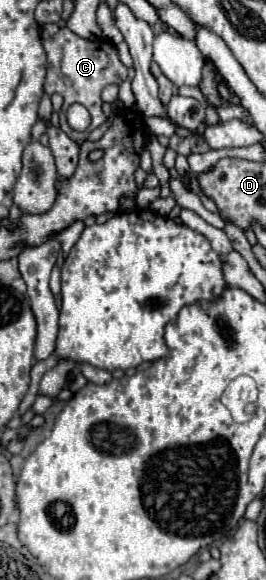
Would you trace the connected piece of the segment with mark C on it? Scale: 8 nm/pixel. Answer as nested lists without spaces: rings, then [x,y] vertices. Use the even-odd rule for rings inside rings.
[[[68,27],[60,29],[54,37],[44,39],[44,51],[48,55],[48,75],[46,75],[44,91],[46,91],[46,95],[58,93],[58,95],[64,97],[64,105],[60,109],[60,127],[62,127],[62,131],[70,139],[84,141],[96,127],[100,127],[100,125],[106,123],[106,117],[102,113],[102,99],[100,99],[102,89],[106,85],[110,85],[110,83],[120,85],[126,79],[128,69],[118,59],[118,53],[116,53],[116,47],[114,45],[110,45],[108,41],[102,41],[102,39],[96,39],[96,41],[82,39],[76,33],[72,33]],[[74,103],[84,105],[88,109],[88,113],[92,115],[90,127],[86,131],[82,131],[82,133],[80,131],[74,131],[68,125],[68,121],[66,121],[66,111]]]

